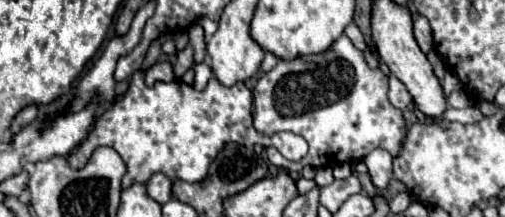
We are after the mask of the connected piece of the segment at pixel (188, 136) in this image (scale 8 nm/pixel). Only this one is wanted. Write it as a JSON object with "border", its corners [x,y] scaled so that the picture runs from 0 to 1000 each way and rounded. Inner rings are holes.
{"border":[[[271,327],[255,382],[251,438],[188,558],[172,641],[133,742],[137,770],[160,779],[192,677],[224,677],[251,760],[251,797],[240,825],[244,880],[267,843],[287,843],[303,797],[374,843],[398,834],[410,806],[414,751],[446,659],[477,659],[489,677],[525,659],[525,631],[501,585],[497,493],[501,438],[485,382],[448,410],[426,392],[402,419],[386,419],[358,373],[311,373],[303,401],[291,401],[283,336]]]}

